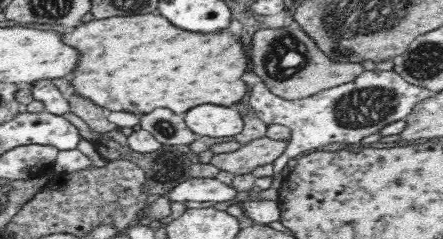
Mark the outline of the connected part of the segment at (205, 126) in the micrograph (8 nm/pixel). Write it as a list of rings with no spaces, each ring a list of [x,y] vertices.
[[[204,103],[182,114],[188,128],[197,136],[236,136],[244,126],[244,121],[236,106],[218,106]]]

